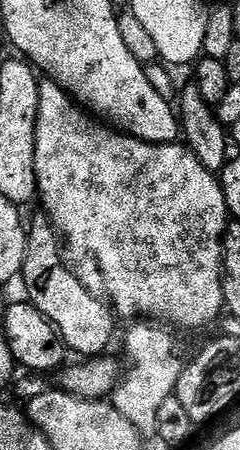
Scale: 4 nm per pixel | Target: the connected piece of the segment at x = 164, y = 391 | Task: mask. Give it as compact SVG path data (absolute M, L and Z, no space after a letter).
M133 322L125 332L126 361L133 360L133 369L124 373L123 379L113 390L111 402L131 426L142 434L155 433L155 417L163 398L174 395L181 377L183 360L177 357L177 340L168 327L157 322Z

